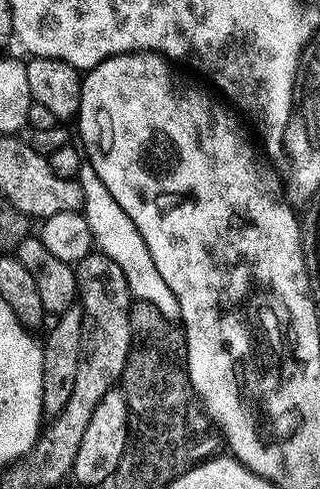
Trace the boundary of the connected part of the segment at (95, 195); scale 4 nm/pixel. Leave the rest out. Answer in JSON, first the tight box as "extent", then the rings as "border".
{"extent":[77,164,180,323],"border":[[[84,164],[79,167],[77,181],[83,193],[81,213],[87,219],[91,240],[98,253],[109,256],[109,260],[113,260],[113,264],[121,268],[121,276],[125,276],[125,284],[129,284],[129,292],[134,301],[153,304],[153,308],[161,311],[161,316],[165,316],[170,322],[178,323],[180,317],[177,296],[169,289],[169,284],[165,284],[157,264],[153,264],[153,256],[149,256],[149,248],[137,224],[133,224],[125,208],[121,208],[121,204],[117,204],[117,200],[109,196],[109,188],[101,184],[101,176],[93,172],[91,165]]]}

